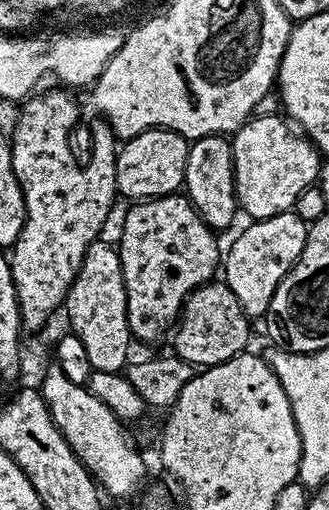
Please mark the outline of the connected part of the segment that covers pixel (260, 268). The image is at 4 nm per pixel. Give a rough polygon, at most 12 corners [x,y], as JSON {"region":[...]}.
{"region":[[258,218],[224,251],[223,281],[261,320],[309,227]]}

